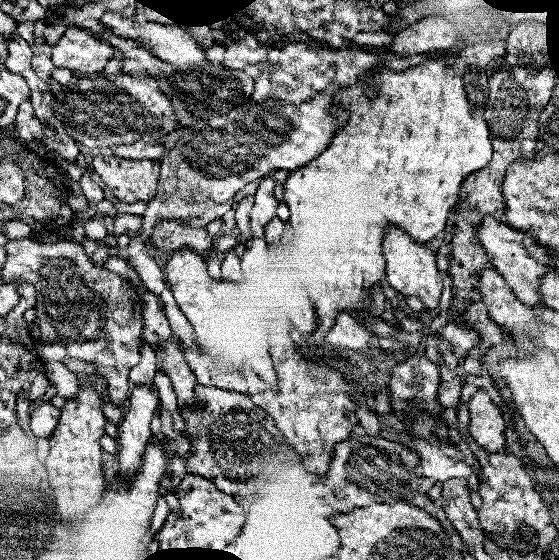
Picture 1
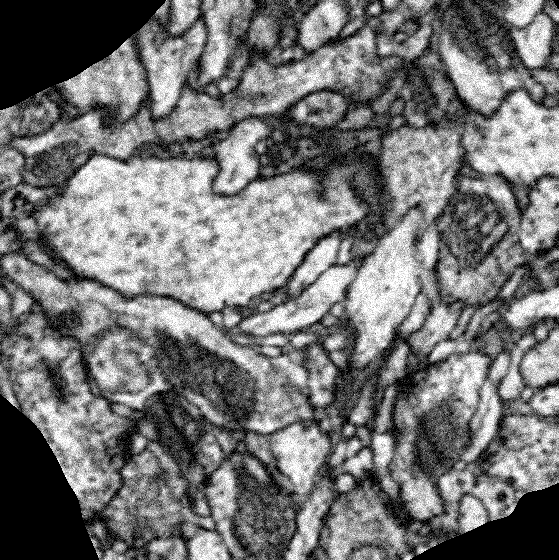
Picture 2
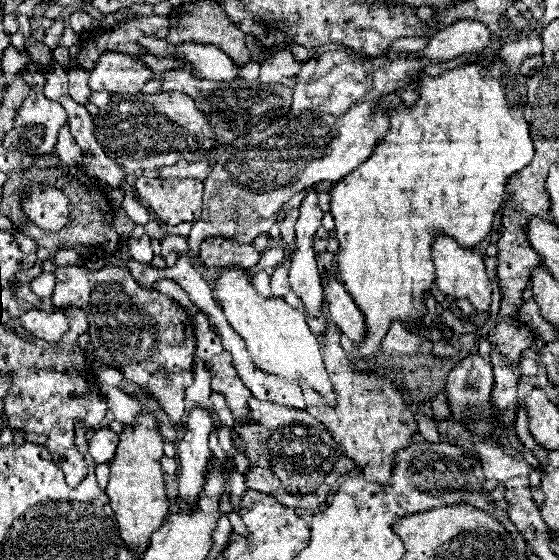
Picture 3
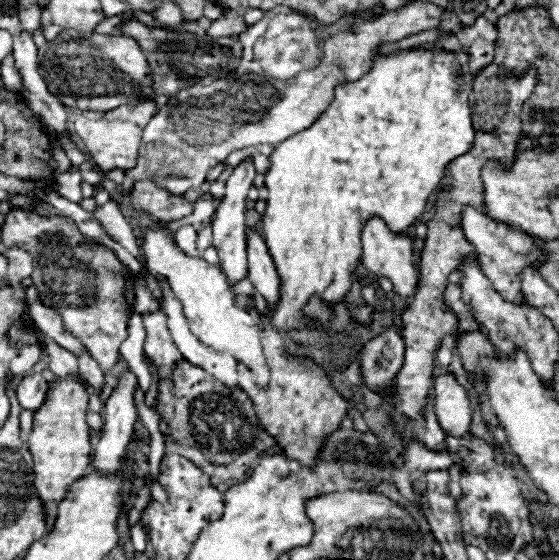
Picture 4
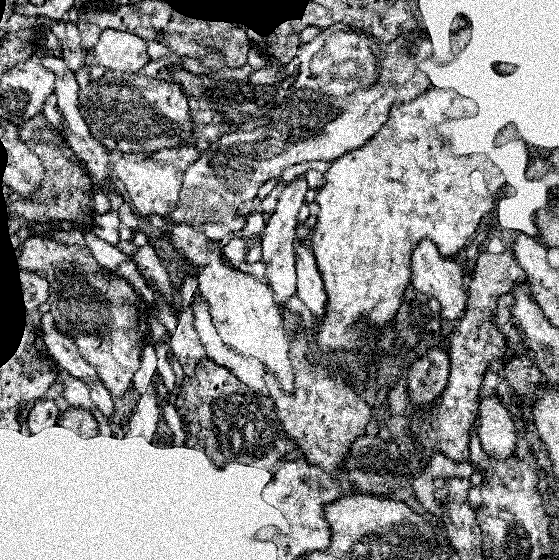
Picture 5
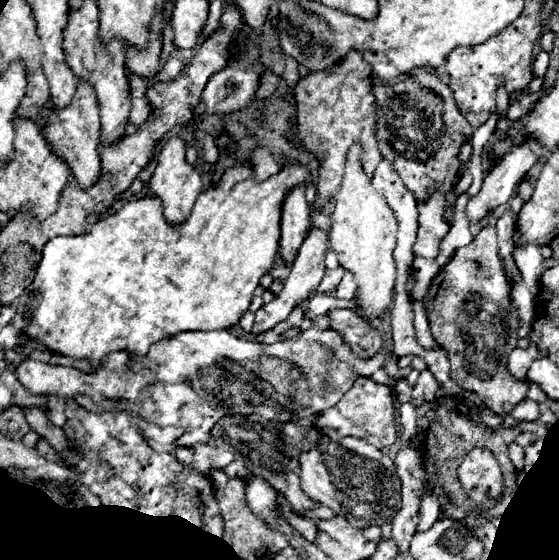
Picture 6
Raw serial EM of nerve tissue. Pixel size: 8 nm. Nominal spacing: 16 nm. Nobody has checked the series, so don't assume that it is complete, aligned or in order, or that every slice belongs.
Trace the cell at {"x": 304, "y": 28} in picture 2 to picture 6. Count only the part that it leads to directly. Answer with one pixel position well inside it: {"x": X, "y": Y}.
{"x": 191, "y": 8}

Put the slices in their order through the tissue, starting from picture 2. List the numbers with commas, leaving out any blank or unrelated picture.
2, 5, 4, 6, 3, 1

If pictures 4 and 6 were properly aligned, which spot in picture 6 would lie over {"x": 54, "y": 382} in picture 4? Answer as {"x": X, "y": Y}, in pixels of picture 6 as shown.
{"x": 543, "y": 241}

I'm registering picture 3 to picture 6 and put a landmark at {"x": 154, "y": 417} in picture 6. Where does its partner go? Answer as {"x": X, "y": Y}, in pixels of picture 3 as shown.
{"x": 346, "y": 69}

